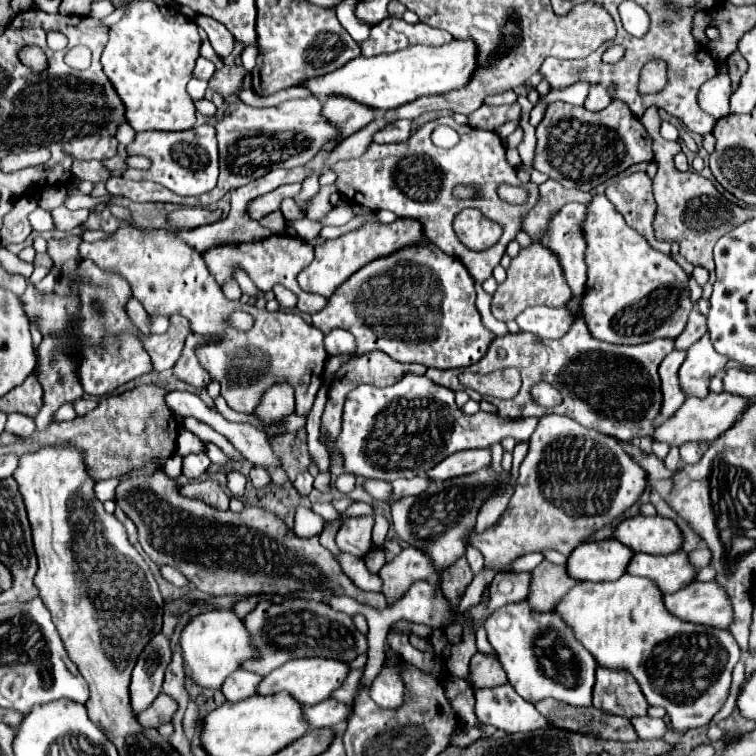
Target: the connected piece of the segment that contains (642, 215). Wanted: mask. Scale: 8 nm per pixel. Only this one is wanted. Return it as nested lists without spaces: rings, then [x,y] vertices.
[[[635,172],[621,178],[615,184],[609,184],[605,196],[615,206],[615,210],[625,218],[625,222],[641,236],[645,236],[655,250],[669,254],[671,244],[657,240],[653,234],[653,218],[657,204],[653,200],[651,184],[653,182],[645,172]]]

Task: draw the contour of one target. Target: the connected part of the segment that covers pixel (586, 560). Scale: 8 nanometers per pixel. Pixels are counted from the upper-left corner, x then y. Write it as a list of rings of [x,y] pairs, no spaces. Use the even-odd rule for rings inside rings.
[[[613,538],[583,542],[567,556],[565,570],[575,580],[617,580],[625,574],[631,556],[633,552]]]

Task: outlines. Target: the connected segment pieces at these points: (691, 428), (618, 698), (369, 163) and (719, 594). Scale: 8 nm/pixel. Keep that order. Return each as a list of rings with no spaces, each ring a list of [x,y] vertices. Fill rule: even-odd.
[[[727,392],[709,394],[705,400],[687,398],[683,402],[683,406],[671,418],[667,418],[659,428],[655,428],[653,442],[667,442],[669,446],[683,446],[685,442],[697,442],[697,444],[713,442],[721,432],[725,432],[727,428],[733,426],[733,422],[743,414],[743,410],[749,406],[749,402],[751,400],[733,396]]]
[[[597,668],[593,706],[625,718],[645,716],[649,708],[637,682],[627,672],[615,672],[603,668]]]
[[[437,118],[431,120],[423,126],[419,126],[409,140],[401,144],[375,144],[369,146],[369,150],[361,158],[349,158],[349,160],[339,160],[331,166],[331,170],[337,174],[335,186],[337,192],[347,198],[349,204],[359,204],[365,206],[373,212],[377,210],[391,210],[399,218],[421,218],[421,226],[425,234],[429,234],[431,242],[437,242],[437,246],[463,262],[467,268],[469,276],[473,278],[475,284],[483,284],[493,268],[499,264],[501,256],[505,254],[507,244],[515,238],[515,234],[521,230],[521,216],[535,206],[539,198],[539,190],[535,184],[527,188],[529,198],[525,204],[511,204],[499,198],[497,188],[499,184],[513,184],[513,186],[523,186],[517,182],[515,168],[511,168],[505,160],[505,146],[501,138],[495,132],[485,132],[477,130],[471,126],[459,126],[453,118]],[[439,124],[451,124],[461,136],[459,144],[455,146],[455,152],[445,152],[443,148],[437,148],[431,142],[431,132]],[[455,184],[475,184],[481,186],[481,198],[475,200],[453,200],[451,190]],[[465,208],[477,208],[485,214],[485,218],[497,222],[503,228],[503,234],[497,242],[497,246],[491,246],[489,250],[469,250],[455,234],[453,230],[453,218],[465,210]]]
[[[691,582],[689,586],[663,596],[665,608],[685,622],[727,628],[731,624],[731,604],[717,582]]]

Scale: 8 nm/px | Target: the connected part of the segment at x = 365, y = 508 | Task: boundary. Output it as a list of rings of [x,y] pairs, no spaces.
[[[353,502],[344,512],[346,517],[359,517],[365,515],[373,515],[373,508],[364,502]]]

